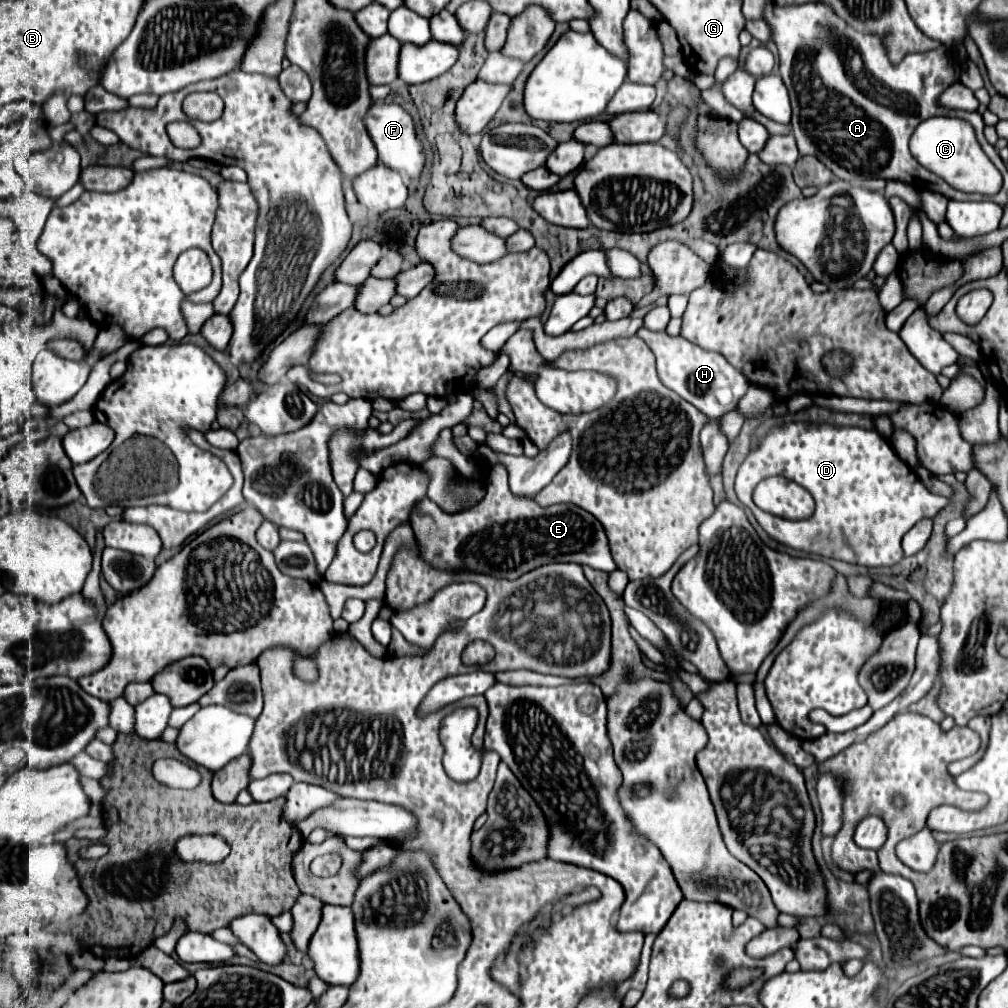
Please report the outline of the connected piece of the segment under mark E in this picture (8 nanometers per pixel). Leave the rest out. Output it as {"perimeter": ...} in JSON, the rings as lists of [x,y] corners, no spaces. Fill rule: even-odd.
{"perimeter":[[[496,463],[488,475],[486,497],[478,507],[464,513],[446,513],[434,501],[424,497],[410,513],[416,539],[422,543],[422,555],[444,569],[470,569],[494,575],[498,579],[516,579],[534,567],[546,563],[572,561],[590,565],[606,573],[616,571],[610,543],[602,523],[576,505],[540,507],[532,497],[520,497],[510,491],[508,471]]]}

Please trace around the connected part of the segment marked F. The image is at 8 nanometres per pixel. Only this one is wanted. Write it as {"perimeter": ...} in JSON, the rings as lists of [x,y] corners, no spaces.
{"perimeter":[[[374,103],[370,111],[366,113],[366,129],[378,149],[378,161],[386,167],[398,171],[406,181],[418,181],[422,177],[424,165],[426,165],[426,151],[422,141],[418,139],[414,119],[408,111],[404,111],[400,105],[392,103]]]}

